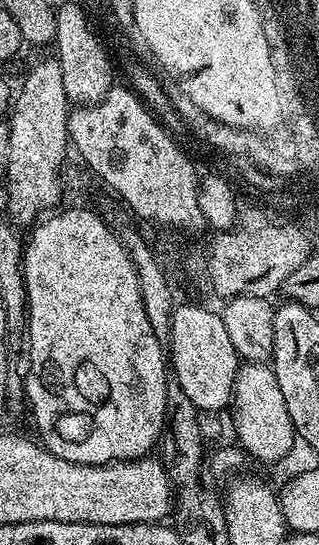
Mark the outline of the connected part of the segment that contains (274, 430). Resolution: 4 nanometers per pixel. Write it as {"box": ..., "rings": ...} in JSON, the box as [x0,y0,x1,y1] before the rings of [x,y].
{"box":[231,361,299,462],"rings":[[[242,361],[237,368],[237,375],[235,376],[235,384],[233,385],[233,400],[231,403],[231,411],[233,410],[233,430],[237,433],[236,445],[240,447],[246,455],[249,454],[257,462],[281,462],[289,453],[293,450],[293,445],[298,445],[299,439],[295,428],[291,424],[291,415],[287,413],[287,404],[283,401],[283,391],[279,389],[279,380],[275,380],[275,372],[273,371],[272,365],[269,362],[247,362]]]}

